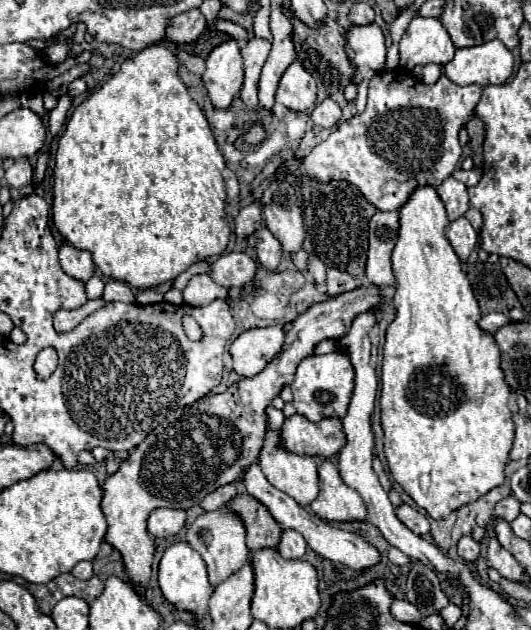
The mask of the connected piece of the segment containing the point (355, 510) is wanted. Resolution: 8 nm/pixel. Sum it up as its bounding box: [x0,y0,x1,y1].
[310,460,366,522]

